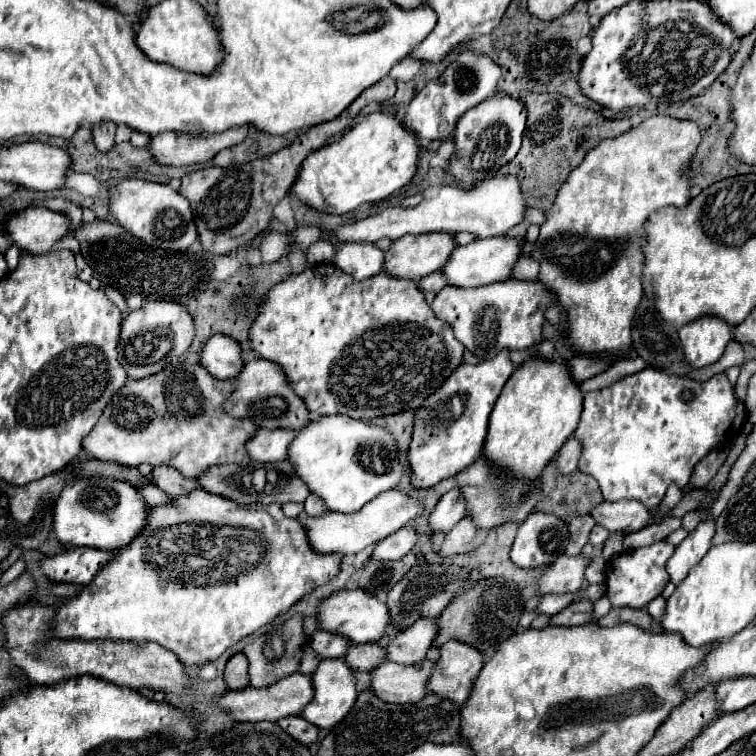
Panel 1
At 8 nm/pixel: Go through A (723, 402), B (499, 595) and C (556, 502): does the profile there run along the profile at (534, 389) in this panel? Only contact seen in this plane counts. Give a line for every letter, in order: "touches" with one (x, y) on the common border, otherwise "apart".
A: touches (580, 414)
B: apart
C: touches (545, 466)

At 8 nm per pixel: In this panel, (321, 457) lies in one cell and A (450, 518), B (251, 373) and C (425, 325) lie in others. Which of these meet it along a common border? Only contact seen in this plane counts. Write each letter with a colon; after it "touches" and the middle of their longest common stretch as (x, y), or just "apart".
A: apart
B: touches (305, 425)
C: touches (343, 414)

